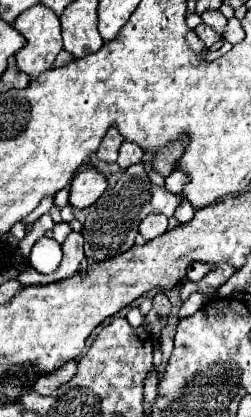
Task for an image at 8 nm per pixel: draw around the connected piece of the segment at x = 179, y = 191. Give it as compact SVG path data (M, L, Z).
M176 168L176 170L172 170L170 176L166 178L164 188L166 188L168 192L184 198L184 184L186 184L186 182L188 182L188 174L186 174L184 170L178 170L178 168Z

